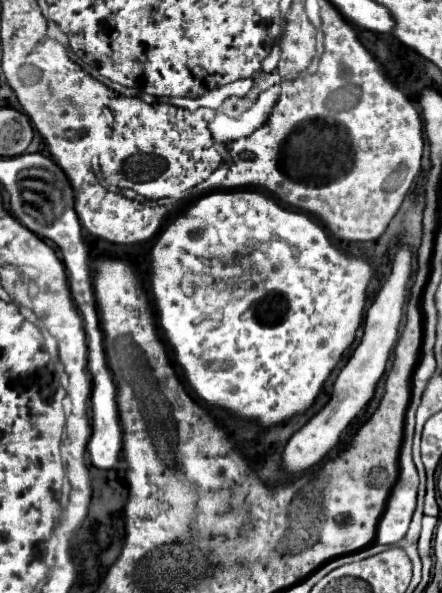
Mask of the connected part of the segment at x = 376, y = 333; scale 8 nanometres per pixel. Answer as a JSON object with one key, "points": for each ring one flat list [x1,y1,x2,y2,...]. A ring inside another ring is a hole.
{"points":[[402,248,394,260,394,268,392,268,388,282,384,284,384,288,376,296,374,304,366,312,362,340,360,340,358,348,354,350,352,358,348,360,348,364,338,374,334,388,332,388,330,402,290,438,290,442,284,450,284,456,282,456,282,464,288,472,302,472,302,470,308,470,310,466,318,464,338,444,340,434,352,422,352,418,356,418,362,412,362,408,370,402,376,382,380,380,380,376,386,368,386,360,398,340,398,326,400,326,400,318,402,318,406,284,408,284,408,276,410,276,410,260,412,260,410,250]]}

